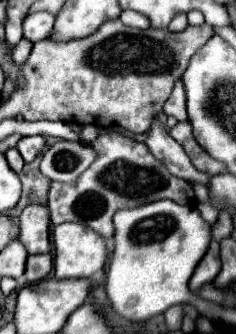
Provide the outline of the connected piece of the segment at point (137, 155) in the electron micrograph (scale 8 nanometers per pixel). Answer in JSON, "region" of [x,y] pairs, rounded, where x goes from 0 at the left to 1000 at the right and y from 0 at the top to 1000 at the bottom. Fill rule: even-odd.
{"region":[[[500,395],[424,401],[381,425],[407,443],[407,479],[331,533],[314,557],[220,545],[203,575],[203,623],[220,635],[220,671],[263,665],[347,665],[407,689],[424,707],[466,713],[483,701],[475,647],[508,623],[568,623],[653,599],[720,593],[746,611],[814,617],[831,611],[831,581],[814,551],[729,527],[678,479],[661,479],[602,425],[568,425]]]}

